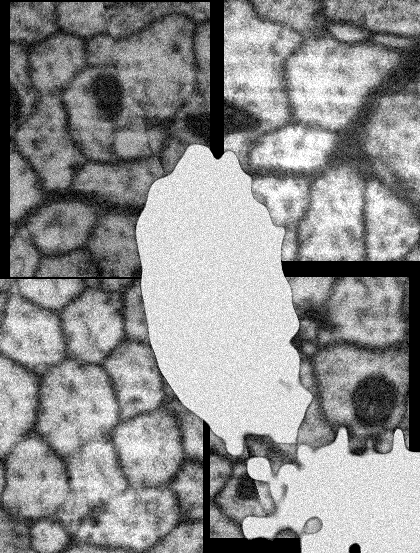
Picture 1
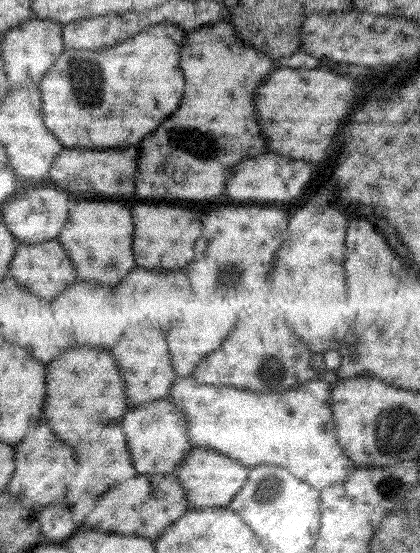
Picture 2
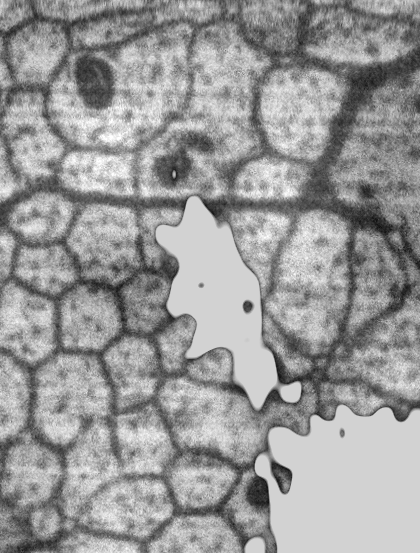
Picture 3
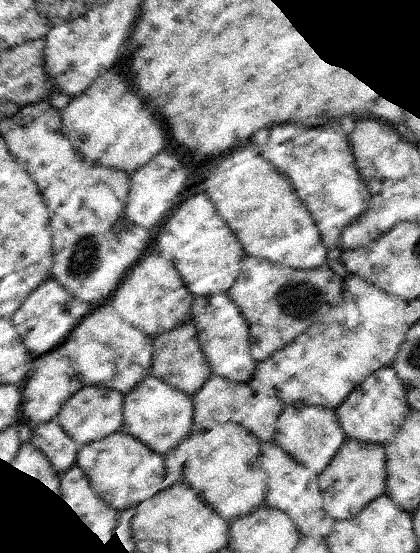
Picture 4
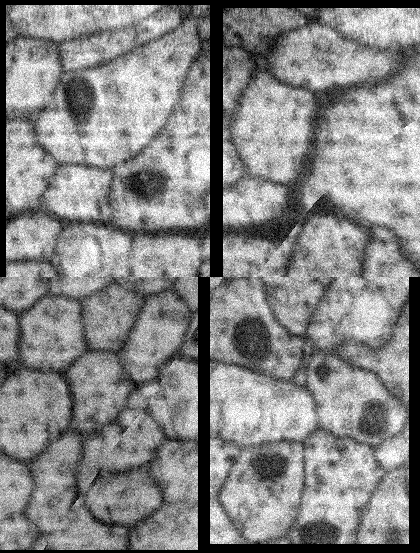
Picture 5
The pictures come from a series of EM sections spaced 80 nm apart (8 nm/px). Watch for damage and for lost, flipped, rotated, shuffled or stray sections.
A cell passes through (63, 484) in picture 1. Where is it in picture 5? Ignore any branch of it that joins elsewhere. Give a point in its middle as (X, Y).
(0, 487)

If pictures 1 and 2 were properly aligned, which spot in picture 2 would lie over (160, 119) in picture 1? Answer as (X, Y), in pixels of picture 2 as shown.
(146, 131)

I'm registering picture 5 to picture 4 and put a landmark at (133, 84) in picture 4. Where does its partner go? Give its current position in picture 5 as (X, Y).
(327, 121)

